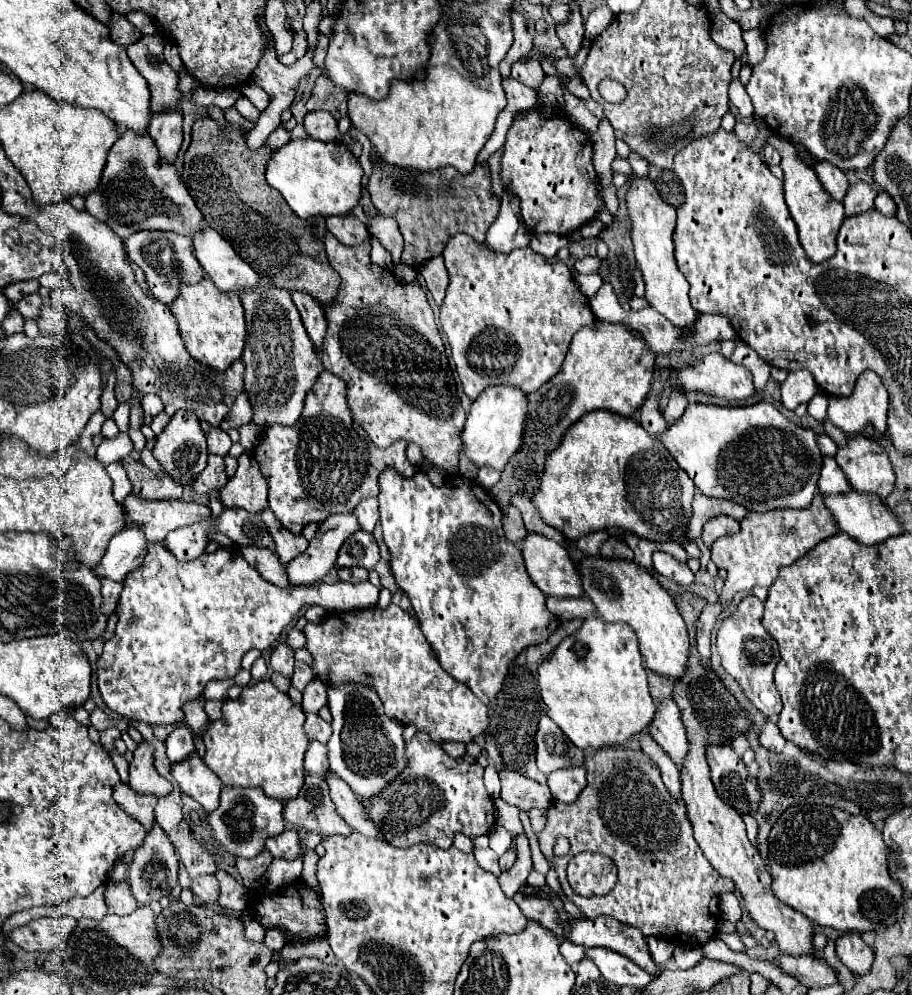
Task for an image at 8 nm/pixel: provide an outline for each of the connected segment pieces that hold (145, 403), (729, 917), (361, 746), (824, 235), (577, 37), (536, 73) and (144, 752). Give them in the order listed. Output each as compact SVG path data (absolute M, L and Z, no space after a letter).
M154 393L144 395L144 397L142 397L142 401L140 401L140 405L142 405L144 413L146 413L146 415L152 415L152 417L156 417L156 415L164 409L164 405L162 405L160 397L158 397L158 395L154 395Z
M726 893L720 897L720 913L722 913L722 919L726 919L730 923L740 921L742 907L740 907L740 901L736 899L734 893Z
M342 683L340 687L328 687L328 707L332 713L332 737L328 739L330 771L350 785L354 795L368 803L378 797L384 787L394 781L406 767L404 755L404 725L386 717L382 701L372 687L362 683Z
M772 135L768 143L774 145L782 155L780 167L784 171L784 197L786 197L786 205L798 225L800 243L806 249L806 255L810 261L822 263L836 253L836 235L846 217L844 207L840 201L830 197L830 193L822 187L820 179L816 177L816 171L798 157L796 149L786 139Z
M570 3L576 11L572 13L572 17L564 23L564 25L556 25L556 33L562 41L562 47L566 49L568 57L574 57L582 45L582 37L584 37L584 21L580 15L580 9L576 7L576 3Z
M516 61L512 65L512 77L530 89L538 89L538 85L544 79L544 71L540 67L540 61L528 61L528 63Z
M146 741L136 747L134 759L130 761L130 787L136 793L148 793L156 797L164 797L172 791L172 783L154 769L154 747Z

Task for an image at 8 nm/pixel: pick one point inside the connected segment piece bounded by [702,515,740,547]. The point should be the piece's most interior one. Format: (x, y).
(715, 528)

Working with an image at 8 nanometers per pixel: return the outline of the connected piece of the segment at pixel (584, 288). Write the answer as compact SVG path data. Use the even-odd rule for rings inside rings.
M590 273L590 275L576 275L574 279L576 279L580 291L582 291L588 299L592 299L592 297L598 293L600 285L602 285L602 279L600 279L598 273Z

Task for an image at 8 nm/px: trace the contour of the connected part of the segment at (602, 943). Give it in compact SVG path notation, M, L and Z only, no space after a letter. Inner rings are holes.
M596 917L582 921L574 919L572 923L566 923L566 931L570 941L576 945L614 949L616 953L638 963L654 979L660 975L658 963L650 957L646 937L636 927L622 925L612 917Z

